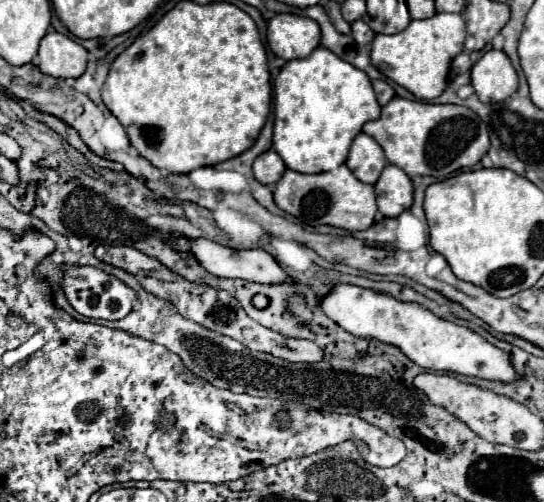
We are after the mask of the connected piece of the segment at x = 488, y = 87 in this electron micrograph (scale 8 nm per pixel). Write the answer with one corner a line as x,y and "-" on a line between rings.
489,49
473,65
471,85
483,103
499,103
517,91
519,77
503,51

